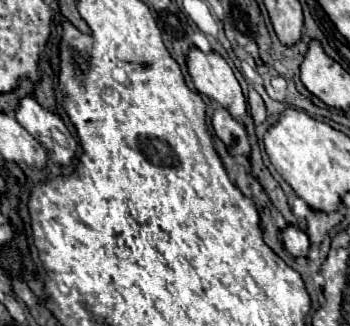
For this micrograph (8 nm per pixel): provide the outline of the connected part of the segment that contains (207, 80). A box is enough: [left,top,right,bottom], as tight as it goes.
[187,48,247,124]

